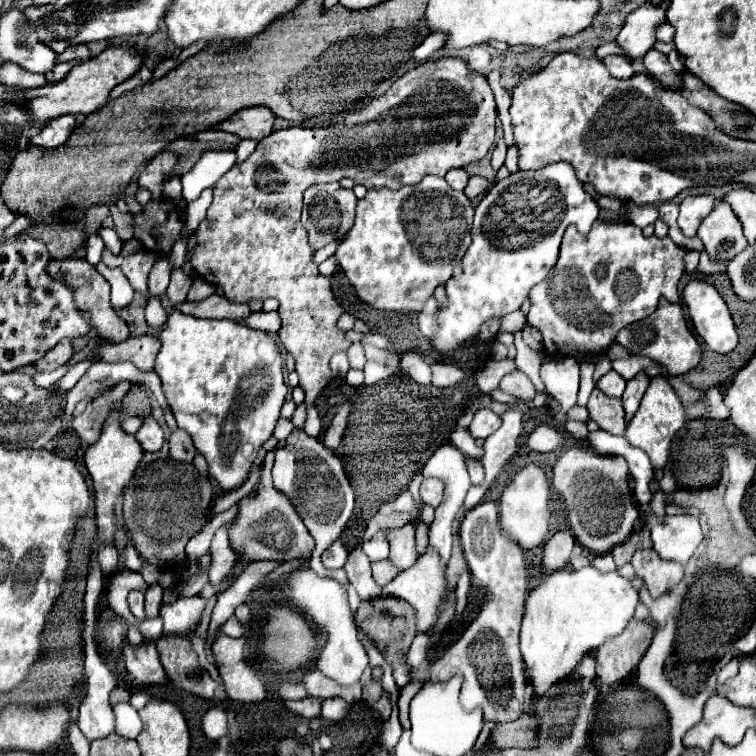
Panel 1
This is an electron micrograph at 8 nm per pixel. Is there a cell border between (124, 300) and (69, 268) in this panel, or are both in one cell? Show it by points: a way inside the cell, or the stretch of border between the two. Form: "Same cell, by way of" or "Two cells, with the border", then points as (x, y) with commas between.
Two cells, with the border (96, 266), (98, 273), (105, 277), (106, 281), (110, 284), (110, 301), (116, 310)

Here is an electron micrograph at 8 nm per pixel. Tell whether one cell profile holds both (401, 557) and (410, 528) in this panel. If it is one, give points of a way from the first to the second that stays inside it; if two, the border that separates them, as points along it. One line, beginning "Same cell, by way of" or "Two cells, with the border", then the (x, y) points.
Same cell, by way of (400, 543)

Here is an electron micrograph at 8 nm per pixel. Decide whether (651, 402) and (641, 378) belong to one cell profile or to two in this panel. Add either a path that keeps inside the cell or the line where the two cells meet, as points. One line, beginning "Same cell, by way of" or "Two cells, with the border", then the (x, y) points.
Two cells, with the border (628, 422), (636, 414), (640, 401), (649, 387), (651, 378)

